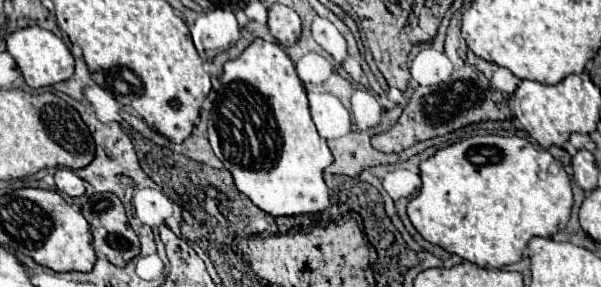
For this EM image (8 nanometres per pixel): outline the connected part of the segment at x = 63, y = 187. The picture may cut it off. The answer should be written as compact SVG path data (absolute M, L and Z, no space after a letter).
M58 168L56 174L54 174L54 180L56 180L58 192L66 194L70 198L78 198L78 196L82 196L86 192L86 182L82 178L78 178L68 168Z

